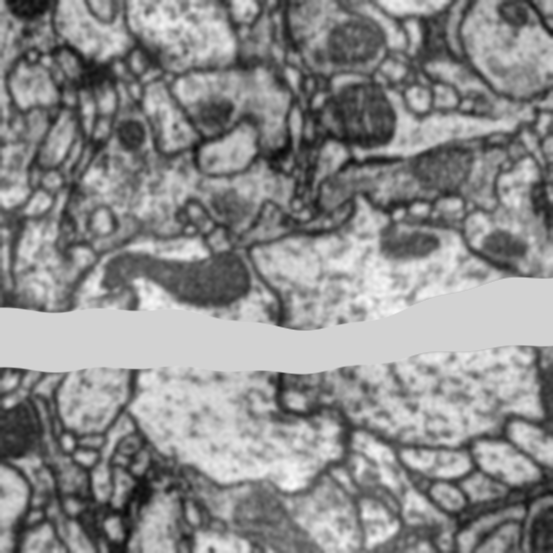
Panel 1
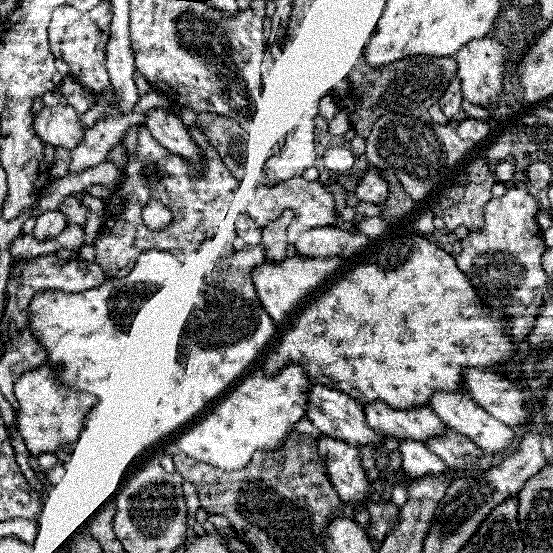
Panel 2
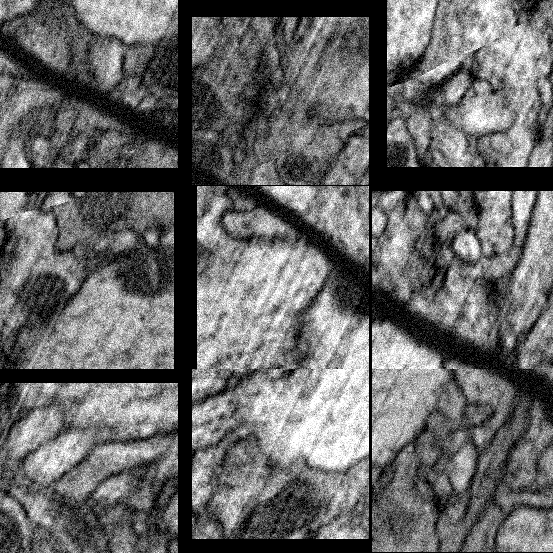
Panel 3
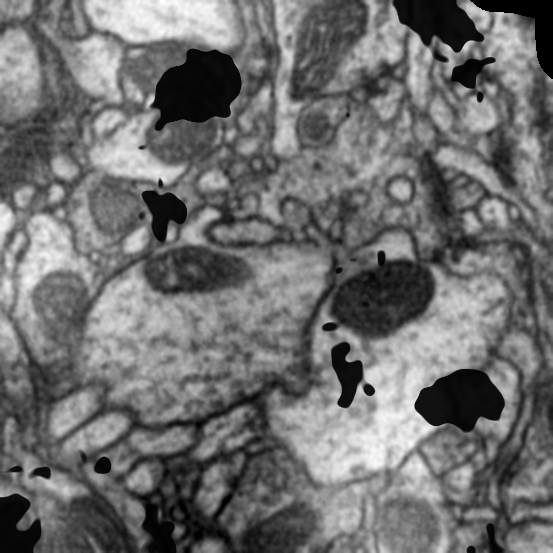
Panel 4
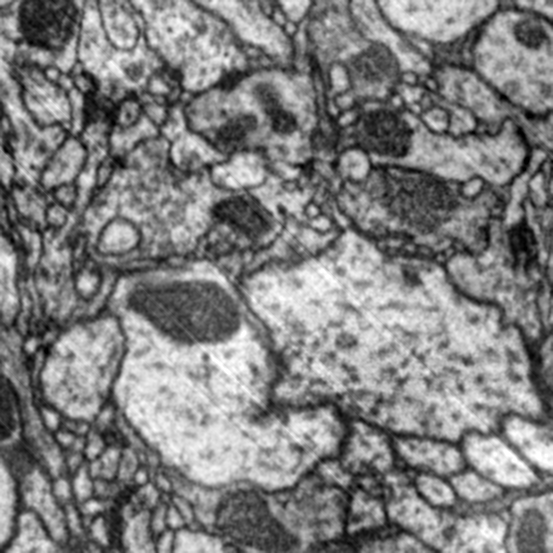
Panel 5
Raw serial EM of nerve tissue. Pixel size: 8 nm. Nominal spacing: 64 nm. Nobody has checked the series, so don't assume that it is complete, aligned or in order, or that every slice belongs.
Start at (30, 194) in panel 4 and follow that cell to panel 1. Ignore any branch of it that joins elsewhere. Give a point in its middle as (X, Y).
(550, 146)

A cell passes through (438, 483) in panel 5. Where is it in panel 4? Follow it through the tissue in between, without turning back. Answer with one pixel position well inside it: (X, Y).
(145, 478)

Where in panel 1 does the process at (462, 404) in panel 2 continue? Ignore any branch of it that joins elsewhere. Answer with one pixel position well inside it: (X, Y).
(500, 458)

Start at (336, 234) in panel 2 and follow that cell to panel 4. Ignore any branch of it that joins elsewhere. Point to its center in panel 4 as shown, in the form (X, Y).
(233, 231)

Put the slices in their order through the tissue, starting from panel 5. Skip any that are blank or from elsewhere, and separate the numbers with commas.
5, 1, 3, 2, 4

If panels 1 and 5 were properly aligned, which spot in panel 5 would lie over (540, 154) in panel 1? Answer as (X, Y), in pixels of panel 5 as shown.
(525, 198)

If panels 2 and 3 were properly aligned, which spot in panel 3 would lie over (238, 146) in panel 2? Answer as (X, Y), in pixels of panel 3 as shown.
(295, 160)

